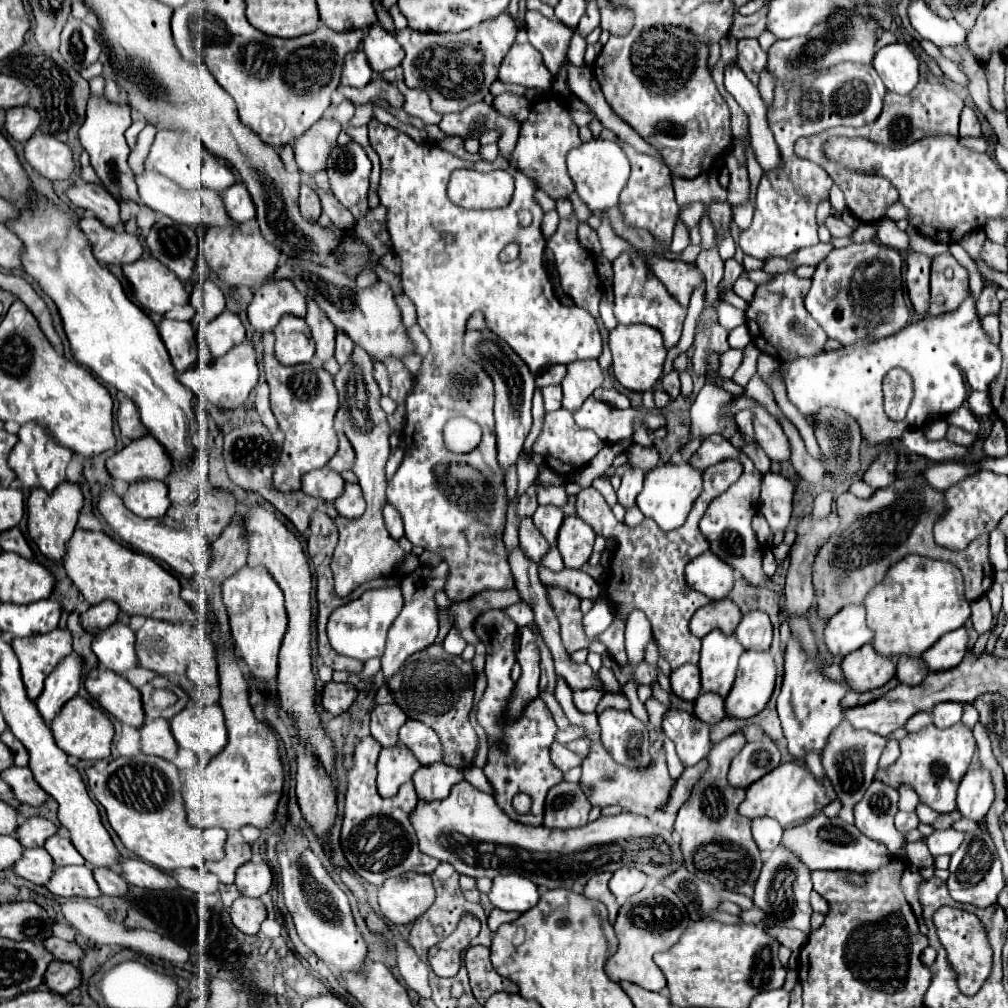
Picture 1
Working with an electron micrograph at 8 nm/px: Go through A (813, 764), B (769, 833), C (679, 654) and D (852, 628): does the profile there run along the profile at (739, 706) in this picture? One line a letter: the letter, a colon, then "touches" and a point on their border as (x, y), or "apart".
A: apart
B: apart
C: apart
D: apart

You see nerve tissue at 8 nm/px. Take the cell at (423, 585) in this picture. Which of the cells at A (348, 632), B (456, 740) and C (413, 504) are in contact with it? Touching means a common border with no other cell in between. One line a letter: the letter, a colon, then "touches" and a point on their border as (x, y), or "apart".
A: touches (394, 620)
B: touches (408, 658)
C: touches (446, 572)

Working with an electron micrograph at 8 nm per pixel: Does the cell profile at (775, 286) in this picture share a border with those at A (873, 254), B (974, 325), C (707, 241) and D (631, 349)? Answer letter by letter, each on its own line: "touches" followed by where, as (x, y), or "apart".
A: touches (810, 313)
B: touches (803, 357)
C: apart
D: apart

